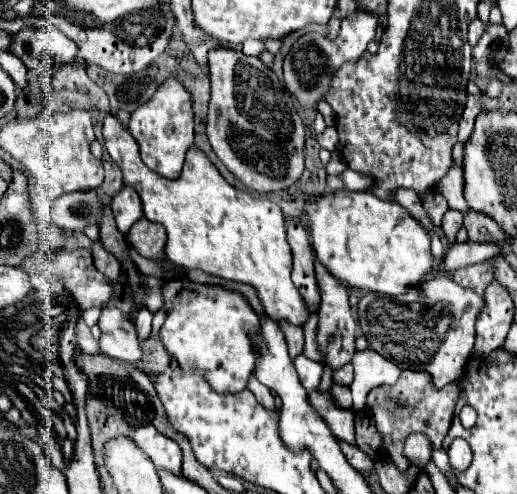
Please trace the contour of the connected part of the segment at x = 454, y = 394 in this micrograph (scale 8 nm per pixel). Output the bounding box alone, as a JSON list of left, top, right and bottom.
[366,370,460,472]

